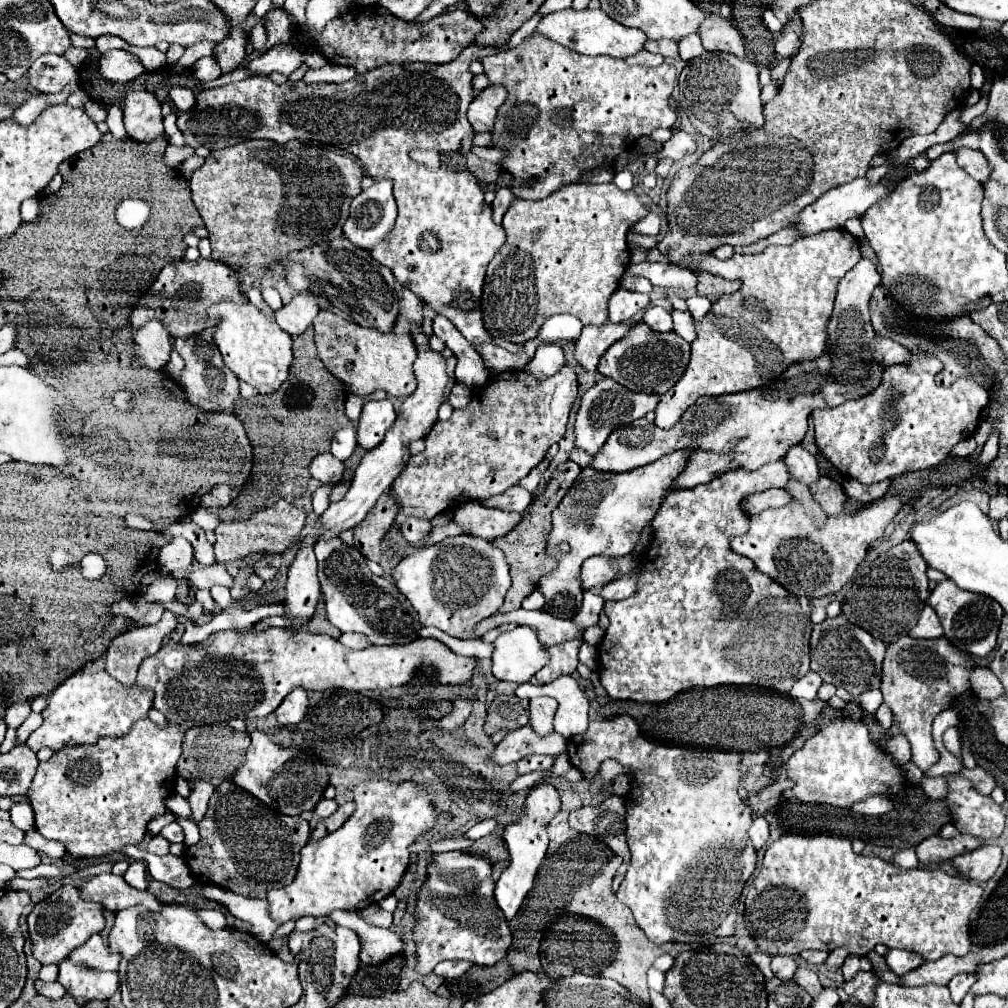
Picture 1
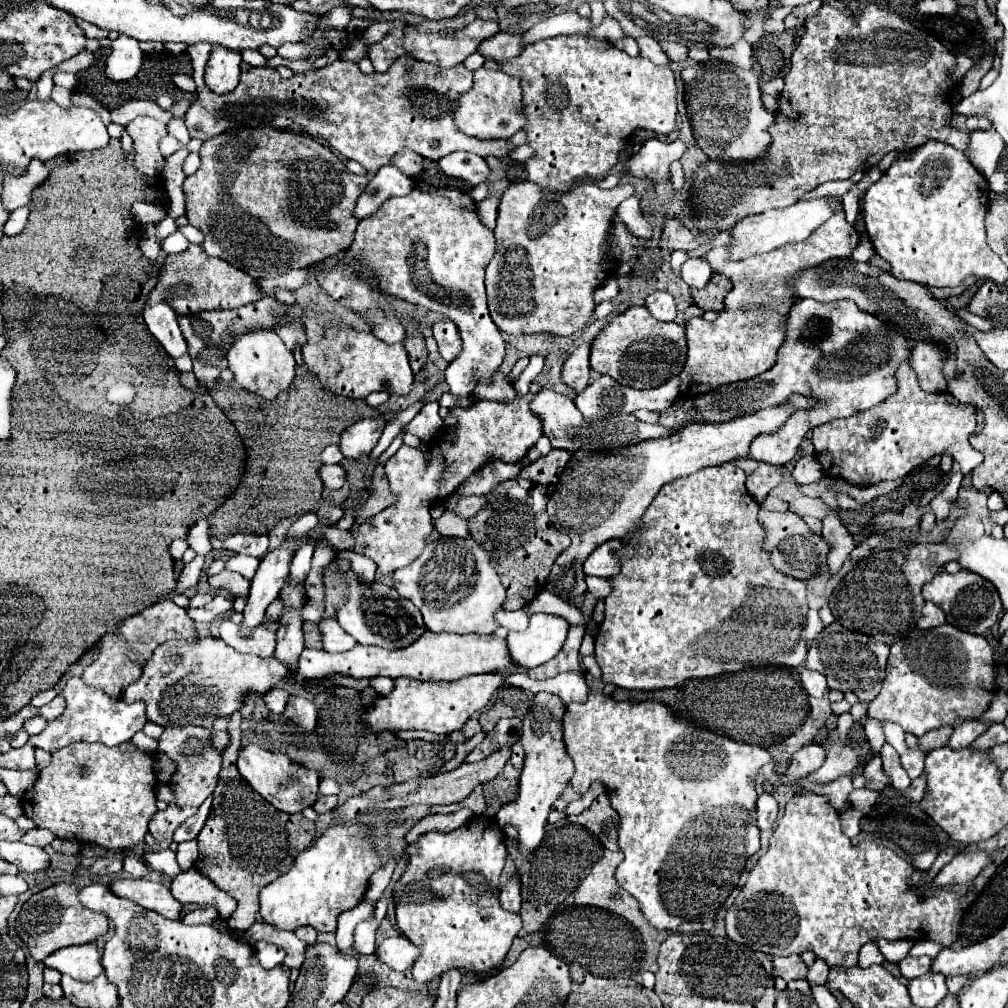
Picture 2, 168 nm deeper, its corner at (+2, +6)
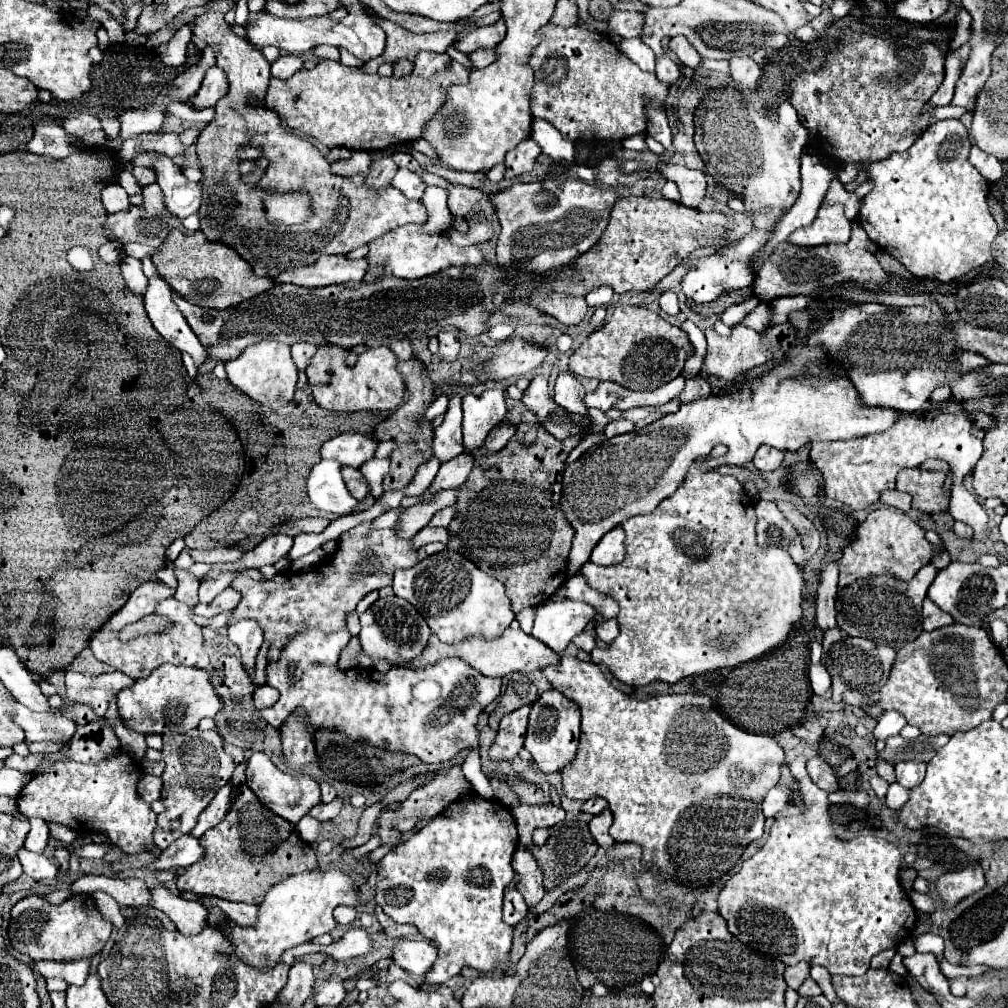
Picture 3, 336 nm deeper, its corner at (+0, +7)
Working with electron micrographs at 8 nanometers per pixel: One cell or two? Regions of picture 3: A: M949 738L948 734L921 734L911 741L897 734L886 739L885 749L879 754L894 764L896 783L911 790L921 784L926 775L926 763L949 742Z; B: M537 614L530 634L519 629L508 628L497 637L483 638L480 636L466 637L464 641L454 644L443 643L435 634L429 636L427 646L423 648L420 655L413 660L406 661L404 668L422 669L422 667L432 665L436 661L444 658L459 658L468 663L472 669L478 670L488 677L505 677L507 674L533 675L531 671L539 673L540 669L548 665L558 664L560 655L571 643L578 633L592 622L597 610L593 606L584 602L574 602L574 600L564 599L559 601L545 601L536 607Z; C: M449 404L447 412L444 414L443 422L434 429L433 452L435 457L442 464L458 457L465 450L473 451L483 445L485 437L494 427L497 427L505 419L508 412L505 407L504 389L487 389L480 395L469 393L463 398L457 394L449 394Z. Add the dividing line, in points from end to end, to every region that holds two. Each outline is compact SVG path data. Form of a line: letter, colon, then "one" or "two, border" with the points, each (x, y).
A: two, border (894, 764), (907, 759), (916, 759), (925, 764)
B: two, border (529, 634), (544, 644), (559, 656)
C: two, border (462, 398), (461, 431), (463, 446), (466, 449)

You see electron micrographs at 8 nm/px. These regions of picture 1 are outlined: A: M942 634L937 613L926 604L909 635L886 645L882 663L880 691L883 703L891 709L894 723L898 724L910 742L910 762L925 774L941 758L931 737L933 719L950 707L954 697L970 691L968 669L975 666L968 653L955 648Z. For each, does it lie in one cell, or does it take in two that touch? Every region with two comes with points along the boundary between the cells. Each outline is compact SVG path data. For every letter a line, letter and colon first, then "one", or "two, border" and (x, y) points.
A: two, border (908, 636), (923, 639), (941, 637)

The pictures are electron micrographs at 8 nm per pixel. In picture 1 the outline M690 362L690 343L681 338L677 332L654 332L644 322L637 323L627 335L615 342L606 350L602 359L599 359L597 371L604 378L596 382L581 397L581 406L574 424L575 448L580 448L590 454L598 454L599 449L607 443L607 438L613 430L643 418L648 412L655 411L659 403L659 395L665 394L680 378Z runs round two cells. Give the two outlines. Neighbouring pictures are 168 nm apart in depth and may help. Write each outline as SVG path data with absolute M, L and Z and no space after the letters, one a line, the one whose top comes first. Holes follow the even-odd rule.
M640 322L606 350L599 359L597 371L632 392L663 395L683 377L689 362L690 343L687 340L674 331L654 332L647 324Z
M604 377L596 382L581 397L581 406L574 424L575 448L580 448L590 454L590 457L598 454L599 449L607 443L607 438L613 430L626 424L643 418L648 412L655 411L659 403L658 394L646 394L632 392L618 384L613 378Z

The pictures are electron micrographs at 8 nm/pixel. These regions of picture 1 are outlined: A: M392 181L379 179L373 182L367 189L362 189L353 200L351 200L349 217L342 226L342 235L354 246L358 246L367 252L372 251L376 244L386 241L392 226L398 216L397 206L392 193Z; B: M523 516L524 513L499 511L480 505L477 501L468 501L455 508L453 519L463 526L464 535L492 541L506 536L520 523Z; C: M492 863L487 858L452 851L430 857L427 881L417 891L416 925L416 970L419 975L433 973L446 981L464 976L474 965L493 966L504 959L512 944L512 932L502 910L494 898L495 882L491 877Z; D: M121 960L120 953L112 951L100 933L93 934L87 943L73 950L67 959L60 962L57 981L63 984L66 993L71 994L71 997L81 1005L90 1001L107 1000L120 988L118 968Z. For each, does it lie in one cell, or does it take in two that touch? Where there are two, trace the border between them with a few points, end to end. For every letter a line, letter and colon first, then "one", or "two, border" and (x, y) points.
A: one
B: one
C: two, border (474, 964), (466, 959), (443, 960), (433, 969), (433, 973)
D: two, border (69, 957), (76, 963), (92, 967), (96, 970), (117, 972)

